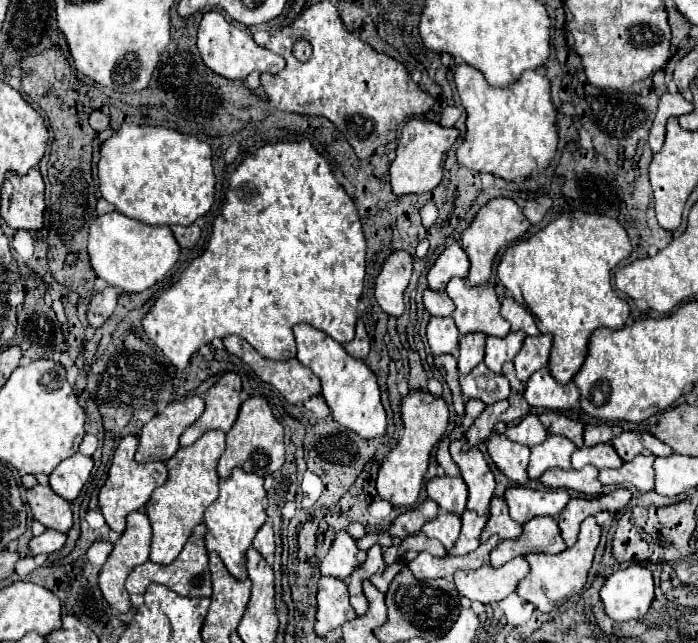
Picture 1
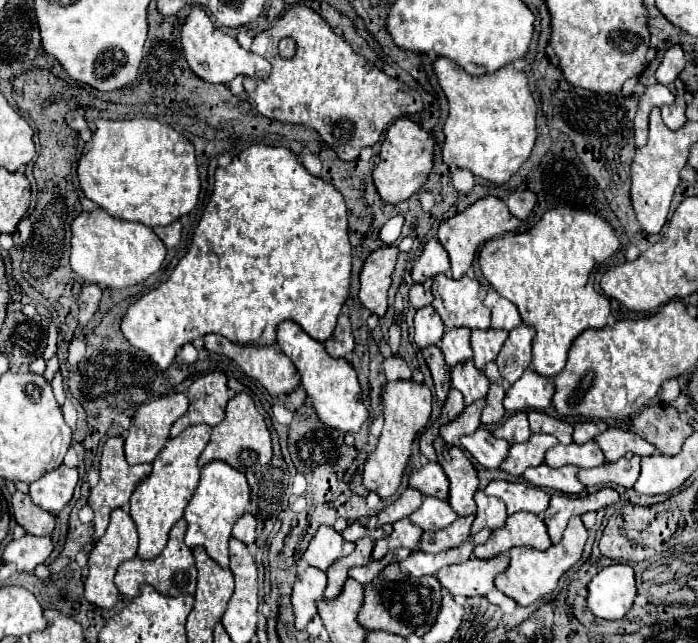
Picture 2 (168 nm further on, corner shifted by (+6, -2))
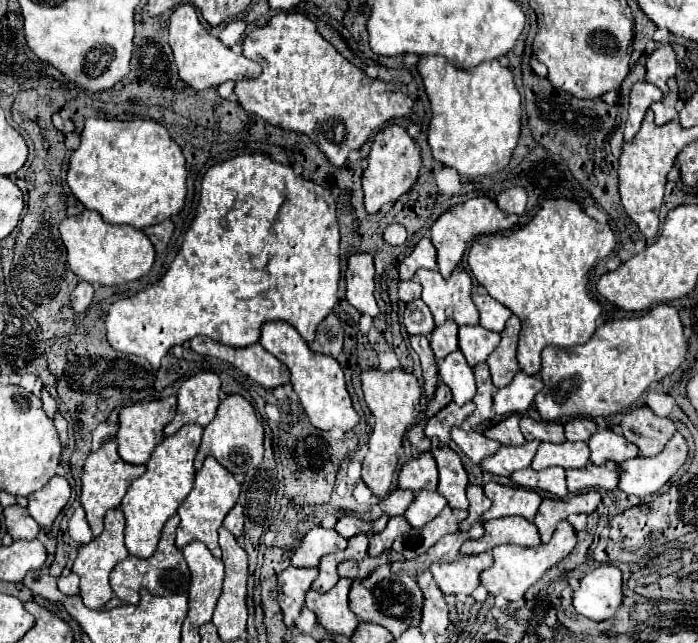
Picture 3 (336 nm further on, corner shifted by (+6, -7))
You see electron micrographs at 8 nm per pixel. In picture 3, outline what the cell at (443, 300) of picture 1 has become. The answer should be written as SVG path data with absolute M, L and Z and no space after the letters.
M404 280L398 284L398 296L402 302L410 302L414 298L420 298L420 290L422 288L418 288L416 280Z

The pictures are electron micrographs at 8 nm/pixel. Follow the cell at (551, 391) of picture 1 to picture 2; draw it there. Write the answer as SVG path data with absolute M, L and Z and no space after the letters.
M526 369L524 375L508 389L504 407L506 411L544 411L552 405L554 379L542 377L534 369Z

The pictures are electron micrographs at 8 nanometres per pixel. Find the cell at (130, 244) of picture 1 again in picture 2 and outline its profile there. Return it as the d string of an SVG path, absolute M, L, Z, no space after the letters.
M104 209L82 213L72 223L72 255L70 265L86 283L96 283L110 289L126 289L142 283L156 273L166 257L166 245L144 223L122 221L108 215Z

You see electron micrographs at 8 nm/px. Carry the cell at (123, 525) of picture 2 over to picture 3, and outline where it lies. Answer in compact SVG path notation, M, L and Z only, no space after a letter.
M114 508L114 510L106 512L104 532L98 538L94 538L92 542L80 546L78 556L74 558L74 564L72 564L72 572L80 576L80 596L82 596L84 606L98 610L110 600L112 588L108 584L108 576L110 576L112 568L118 562L122 562L126 556L128 556L128 550L124 546L124 514L120 508Z

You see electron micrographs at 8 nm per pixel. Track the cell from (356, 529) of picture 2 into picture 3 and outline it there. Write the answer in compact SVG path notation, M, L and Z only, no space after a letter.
M342 516L342 518L336 522L334 530L336 530L340 536L350 538L350 536L354 536L354 534L358 534L358 532L370 534L370 532L372 532L372 524L360 520L360 518L356 518L356 516Z

